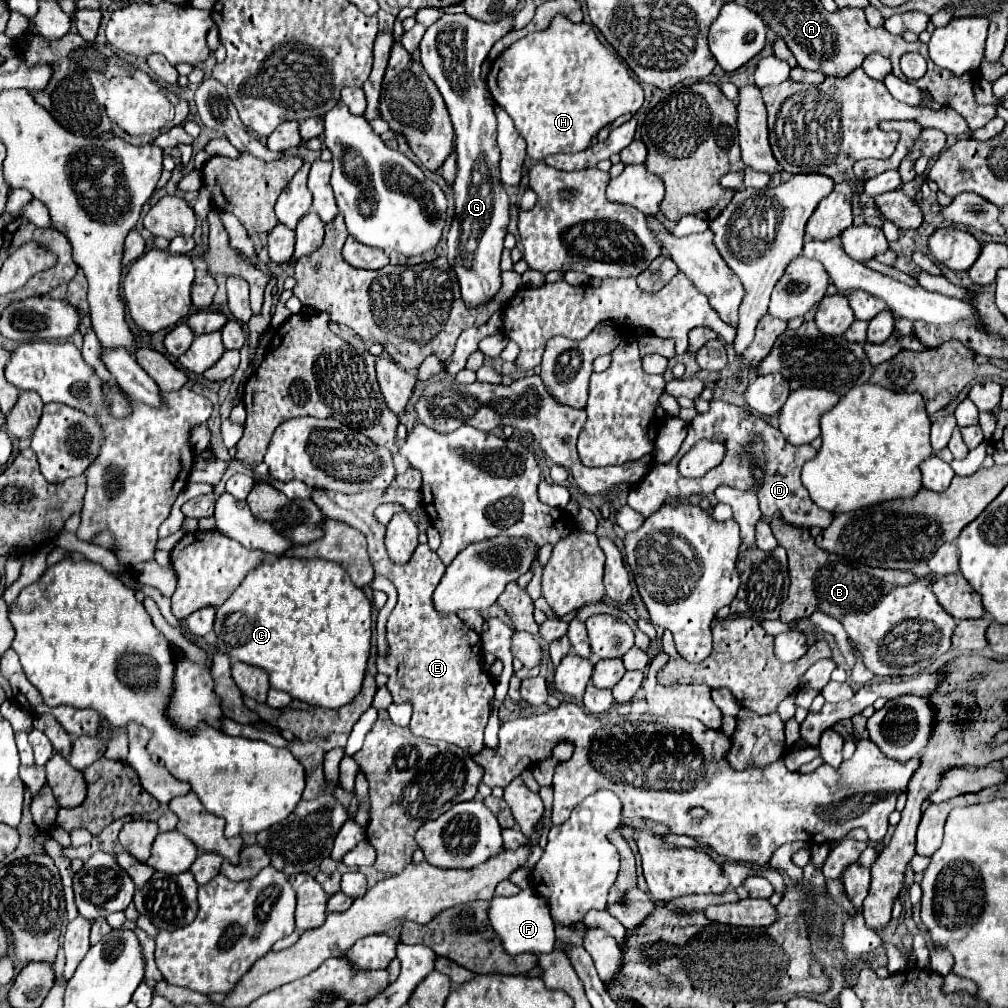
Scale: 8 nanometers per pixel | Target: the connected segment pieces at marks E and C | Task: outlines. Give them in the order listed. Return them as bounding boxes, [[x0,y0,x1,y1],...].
[[313,485,495,755],[215,557,371,709]]

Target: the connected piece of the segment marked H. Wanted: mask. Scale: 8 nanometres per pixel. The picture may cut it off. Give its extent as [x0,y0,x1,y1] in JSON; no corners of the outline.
[487,13,643,161]

